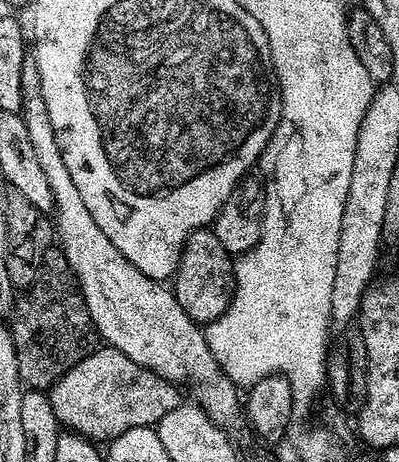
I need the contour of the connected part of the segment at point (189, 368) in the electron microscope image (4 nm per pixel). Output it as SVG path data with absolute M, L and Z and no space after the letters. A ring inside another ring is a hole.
M27 56L24 60L22 83L24 100L20 113L24 124L28 124L28 137L32 139L32 148L36 148L36 160L52 188L52 221L56 227L56 242L59 247L62 245L62 254L70 265L69 273L82 291L97 337L105 345L124 352L128 360L136 360L136 364L156 372L156 376L182 388L190 386L190 394L194 397L191 399L218 426L231 428L238 421L241 423L244 406L240 401L239 387L218 365L212 348L208 348L206 343L203 327L193 322L184 308L180 308L169 285L144 276L140 268L133 266L114 247L112 240L104 236L100 224L92 220L92 212L88 212L88 204L84 204L72 181L68 164L64 164L52 120L48 120L48 108L40 88L40 68L36 68L33 56Z

